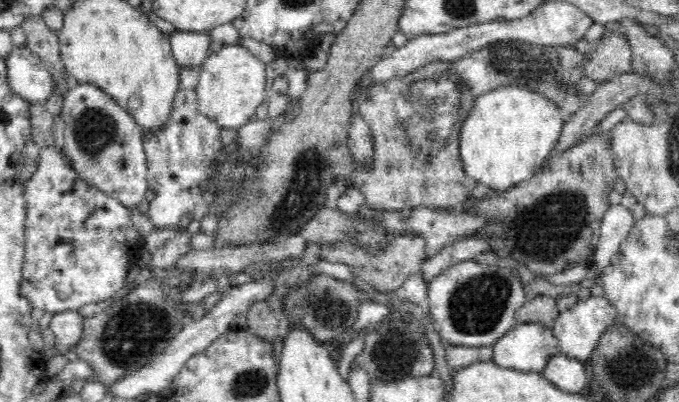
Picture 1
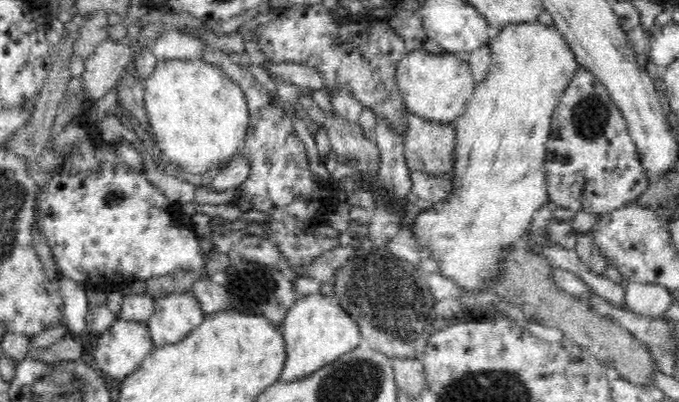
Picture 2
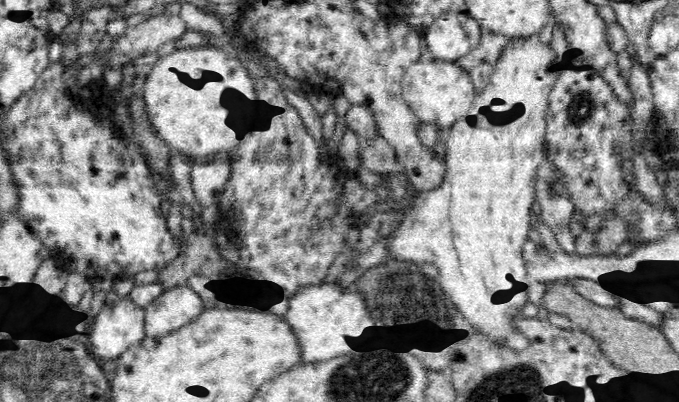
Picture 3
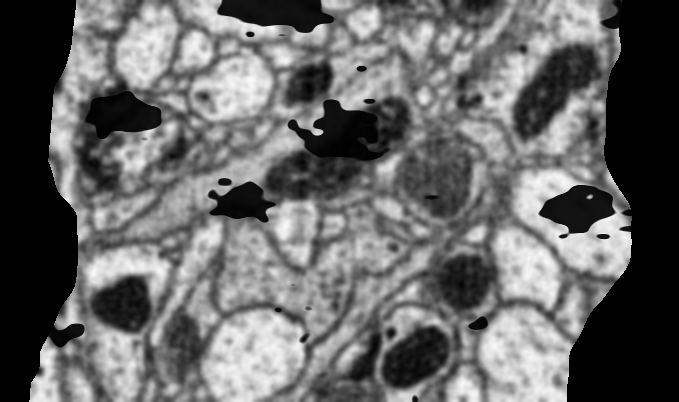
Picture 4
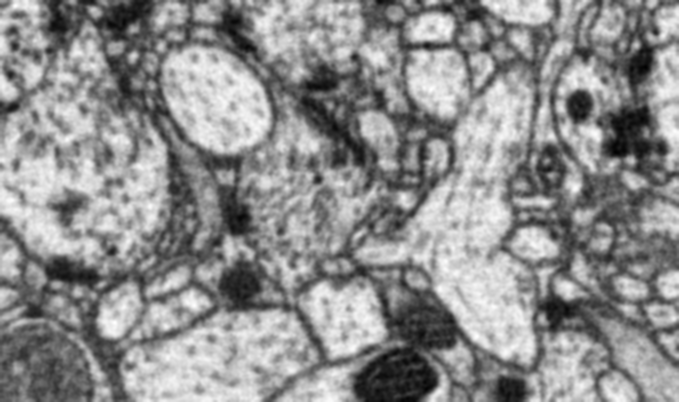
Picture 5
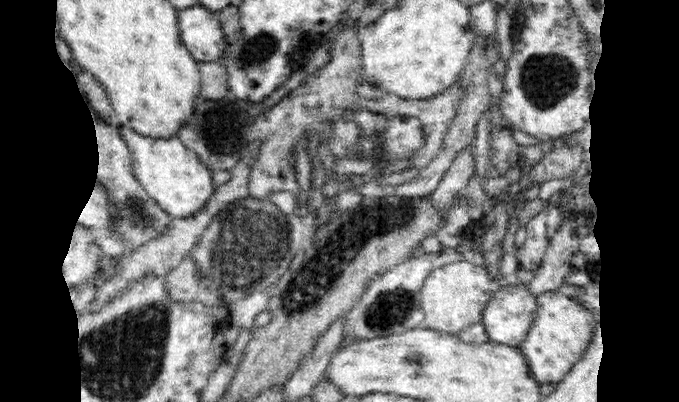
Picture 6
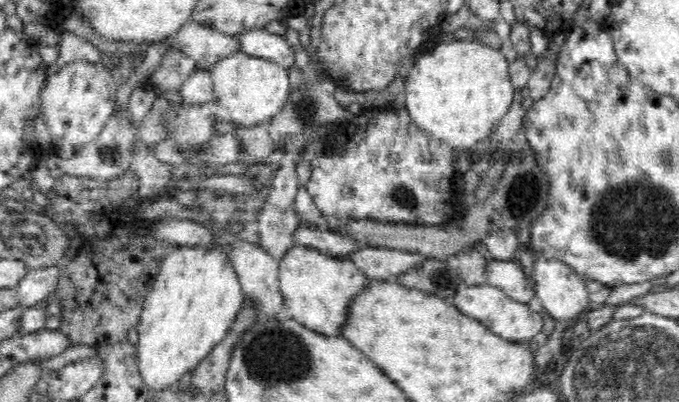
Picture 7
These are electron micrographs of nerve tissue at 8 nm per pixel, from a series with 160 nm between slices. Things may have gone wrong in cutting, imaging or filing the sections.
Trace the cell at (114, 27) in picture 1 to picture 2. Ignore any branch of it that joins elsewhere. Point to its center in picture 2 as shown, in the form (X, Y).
(470, 233)

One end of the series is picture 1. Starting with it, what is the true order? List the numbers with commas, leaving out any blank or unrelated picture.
1, 4, 6, 2, 3, 5, 7

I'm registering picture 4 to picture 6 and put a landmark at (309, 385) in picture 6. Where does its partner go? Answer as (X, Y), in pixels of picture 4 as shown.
(384, 22)

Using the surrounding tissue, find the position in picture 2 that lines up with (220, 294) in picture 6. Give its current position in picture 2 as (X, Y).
(418, 320)

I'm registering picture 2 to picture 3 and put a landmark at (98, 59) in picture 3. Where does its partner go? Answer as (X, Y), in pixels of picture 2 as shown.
(101, 56)

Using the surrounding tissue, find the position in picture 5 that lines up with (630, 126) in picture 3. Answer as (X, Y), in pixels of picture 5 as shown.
(626, 129)

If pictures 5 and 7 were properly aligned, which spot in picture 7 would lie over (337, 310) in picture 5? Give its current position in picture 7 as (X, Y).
(339, 300)

